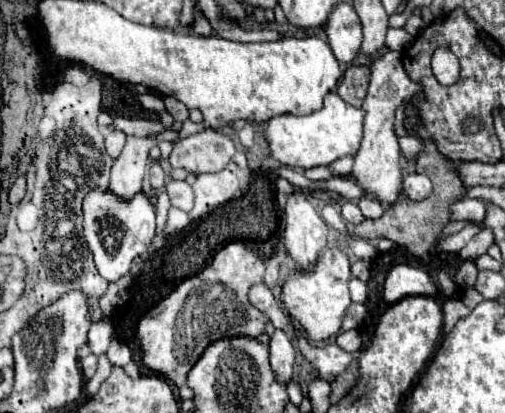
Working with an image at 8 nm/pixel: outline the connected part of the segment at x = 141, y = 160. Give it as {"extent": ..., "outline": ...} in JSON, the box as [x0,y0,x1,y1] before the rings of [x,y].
{"extent":[109,136,157,200],"outline":[[[127,136],[127,144],[111,168],[109,192],[127,200],[141,192],[141,182],[145,176],[149,150],[155,146],[157,138],[137,138]]]}

